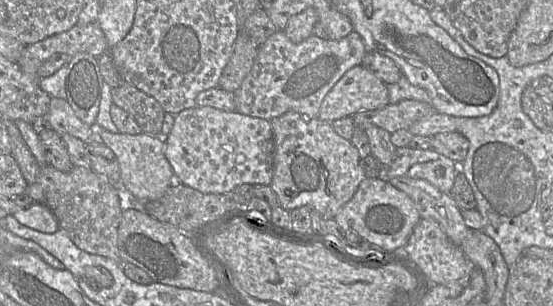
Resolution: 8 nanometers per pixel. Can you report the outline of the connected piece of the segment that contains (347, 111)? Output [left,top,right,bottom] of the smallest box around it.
[318,65,389,123]

